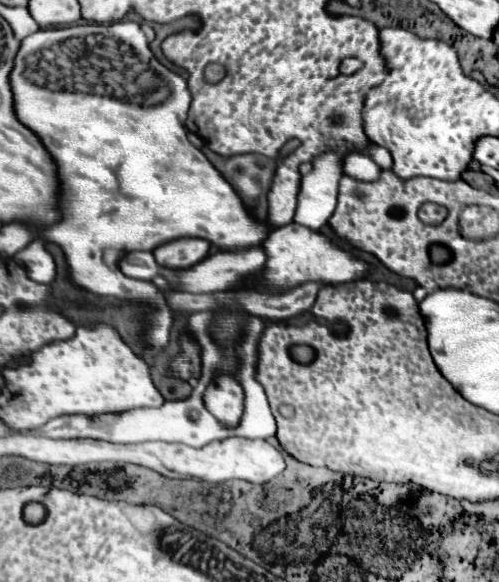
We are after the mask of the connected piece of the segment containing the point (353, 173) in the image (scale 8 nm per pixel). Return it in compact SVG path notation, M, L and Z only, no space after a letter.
M363 152L349 154L343 160L343 174L351 176L355 180L361 180L361 182L375 182L381 178L381 172L383 172L383 168L377 166L371 160L371 156L367 156Z

